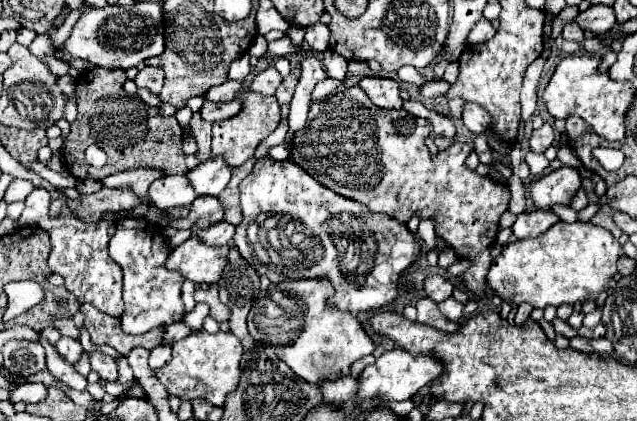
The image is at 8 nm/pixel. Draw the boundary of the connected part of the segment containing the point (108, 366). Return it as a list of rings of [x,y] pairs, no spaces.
[[[95,351],[95,353],[91,353],[91,355],[89,355],[89,359],[91,359],[91,367],[93,367],[93,371],[97,371],[101,379],[111,381],[111,383],[115,383],[115,381],[119,379],[117,363],[115,363],[115,359],[113,359],[113,357],[109,357],[109,355],[105,355],[105,353]]]

